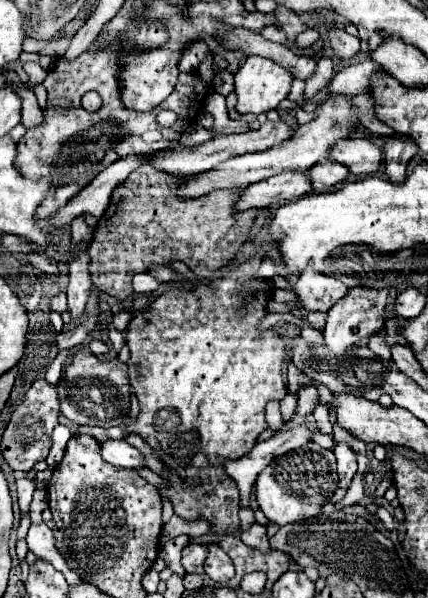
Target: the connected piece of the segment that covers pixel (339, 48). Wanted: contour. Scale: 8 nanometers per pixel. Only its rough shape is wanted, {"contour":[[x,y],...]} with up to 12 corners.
{"contour":[[331,29],[329,41],[341,63],[359,53],[361,39]]}

